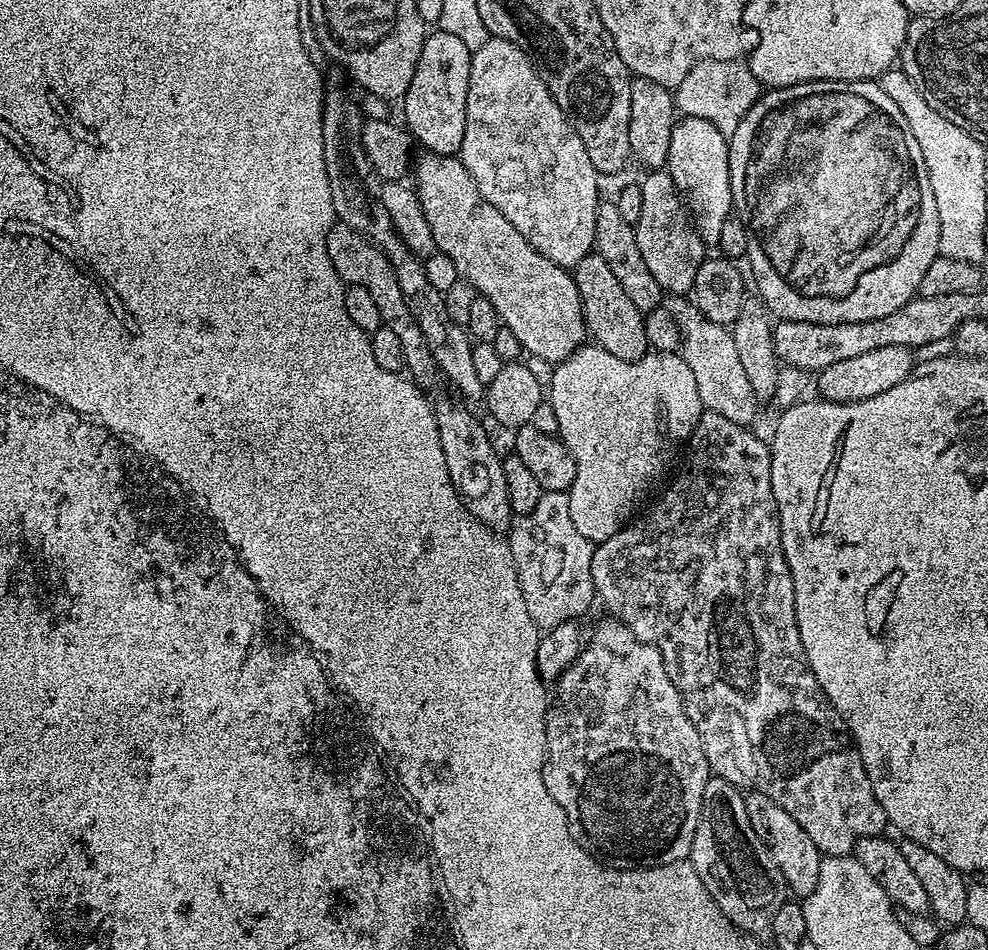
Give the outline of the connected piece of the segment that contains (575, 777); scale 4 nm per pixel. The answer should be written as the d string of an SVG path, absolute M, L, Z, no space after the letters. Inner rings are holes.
M615 618L607 619L590 632L584 649L578 654L576 661L561 674L559 680L555 681L554 699L549 703L548 717L544 719L546 750L544 751L542 778L546 782L546 790L550 790L550 798L554 798L558 806L562 806L568 819L570 834L597 860L601 862L609 860L616 866L643 866L645 868L687 860L692 855L694 830L698 826L706 782L710 779L710 769L702 746L702 738L698 738L698 730L694 730L686 714L680 692L666 674L662 654L653 644L647 644L638 639L622 621Z

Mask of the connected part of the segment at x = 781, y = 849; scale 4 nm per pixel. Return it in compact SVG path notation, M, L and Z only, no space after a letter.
M752 790L745 795L744 801L750 826L754 826L754 834L758 834L761 842L768 847L770 858L774 858L774 866L782 870L785 889L791 895L793 892L796 898L814 894L824 856L818 850L818 846L814 846L810 834L806 834L806 830L802 830L802 826L798 826L798 822L794 822L794 818L790 818L790 814L786 814L786 810L782 810L782 806L774 802L774 798L766 798L766 794Z

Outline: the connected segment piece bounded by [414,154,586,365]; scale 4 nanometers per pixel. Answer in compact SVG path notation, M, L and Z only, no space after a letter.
M431 154L423 155L422 158L417 170L416 167L414 170L414 187L434 233L436 251L445 252L450 262L454 262L460 277L468 280L476 287L479 295L485 296L494 305L503 327L514 330L514 338L518 338L527 355L537 355L553 365L574 355L576 349L585 343L586 329L573 273L569 269L559 268L538 254L534 246L530 246L530 242L518 234L516 227L494 206L490 206L486 198L482 198L478 186L474 186L474 178L470 178L466 166L459 158Z

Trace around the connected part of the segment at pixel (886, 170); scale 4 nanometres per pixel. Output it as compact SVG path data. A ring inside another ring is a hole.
M808 80L805 84L791 84L765 91L746 118L742 118L738 130L734 130L727 141L727 146L732 202L735 211L743 216L744 223L748 225L751 240L746 263L752 267L752 276L756 279L755 291L773 317L811 324L866 322L894 314L898 306L906 306L906 302L919 293L926 269L940 255L938 202L934 202L930 174L910 125L902 110L898 110L898 102L888 97L886 90L882 90L876 80Z

